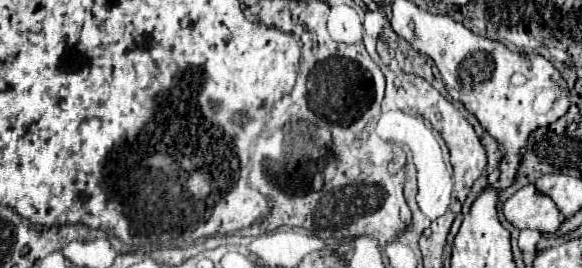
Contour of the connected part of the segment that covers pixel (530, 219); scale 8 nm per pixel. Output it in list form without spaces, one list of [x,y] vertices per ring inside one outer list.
[[[524,185],[506,199],[502,213],[514,227],[536,229],[540,233],[554,233],[564,219],[554,201],[532,185]]]

